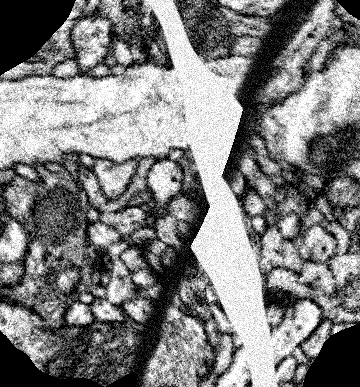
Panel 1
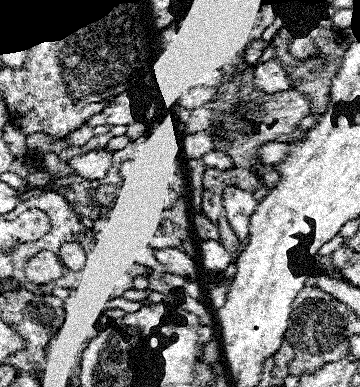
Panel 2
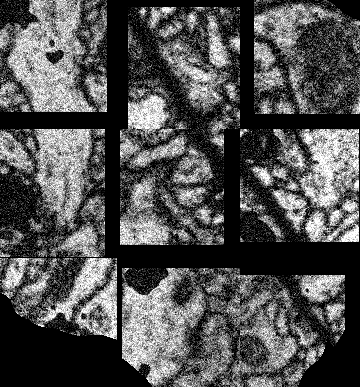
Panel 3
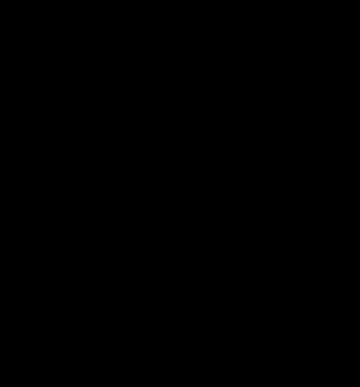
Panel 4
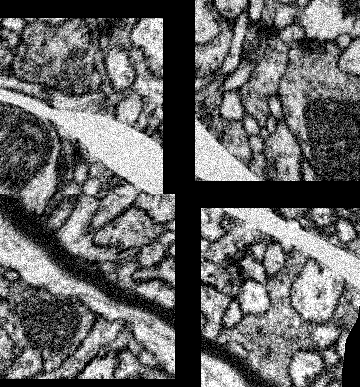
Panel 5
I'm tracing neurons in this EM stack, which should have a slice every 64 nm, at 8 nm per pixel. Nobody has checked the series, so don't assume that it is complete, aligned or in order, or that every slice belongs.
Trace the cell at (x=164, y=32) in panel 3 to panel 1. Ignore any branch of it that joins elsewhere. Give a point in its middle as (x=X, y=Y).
(x=9, y=273)

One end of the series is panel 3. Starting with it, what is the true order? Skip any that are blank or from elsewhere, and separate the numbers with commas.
3, 1, 2, 5

